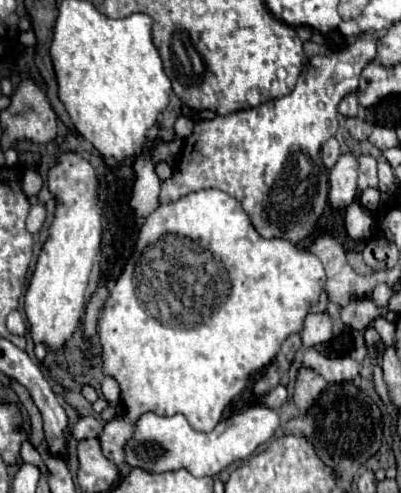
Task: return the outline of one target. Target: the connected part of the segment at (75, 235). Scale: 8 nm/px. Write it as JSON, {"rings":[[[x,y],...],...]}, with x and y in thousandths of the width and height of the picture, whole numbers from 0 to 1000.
{"rings":[[[155,310],[135,339],[120,347],[120,387],[140,404],[140,424],[135,424],[135,444],[120,465],[120,485],[105,497],[105,509],[95,517],[95,533],[85,546],[85,558],[75,566],[65,602],[60,602],[60,627],[65,643],[75,655],[75,675],[85,692],[105,692],[120,708],[150,708],[185,675],[190,659],[200,655],[204,631],[209,631],[209,590],[249,505],[249,485],[254,485],[254,456],[249,456],[249,432],[239,416],[239,347],[234,339],[200,318],[195,310]]]}

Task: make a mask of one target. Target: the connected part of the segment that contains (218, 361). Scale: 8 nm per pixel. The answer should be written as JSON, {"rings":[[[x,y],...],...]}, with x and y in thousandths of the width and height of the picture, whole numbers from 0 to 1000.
{"rings":[[[504,383],[504,387],[474,391],[464,400],[449,400],[444,408],[399,416],[384,432],[374,432],[374,440],[364,444],[364,452],[349,465],[339,509],[329,513],[309,550],[314,554],[289,570],[289,578],[264,611],[259,635],[244,655],[249,696],[254,696],[254,748],[264,761],[279,761],[294,773],[299,793],[304,793],[304,817],[314,822],[314,834],[319,834],[314,846],[329,858],[339,858],[344,846],[369,834],[389,838],[389,842],[409,842],[409,846],[454,838],[489,874],[509,874],[509,878],[529,874],[544,862],[554,834],[574,822],[574,813],[594,797],[603,797],[613,789],[623,761],[648,753],[653,744],[663,744],[688,724],[688,716],[698,712],[698,700],[723,680],[753,671],[758,643],[763,643],[768,627],[793,611],[793,602],[808,586],[808,574],[813,574],[808,542],[783,513],[743,505],[738,497],[728,497],[713,485],[648,481],[633,469],[633,460],[623,456],[623,444],[608,432],[608,424],[599,420],[599,412],[584,400],[574,400],[569,391],[554,391],[549,383]]]}

